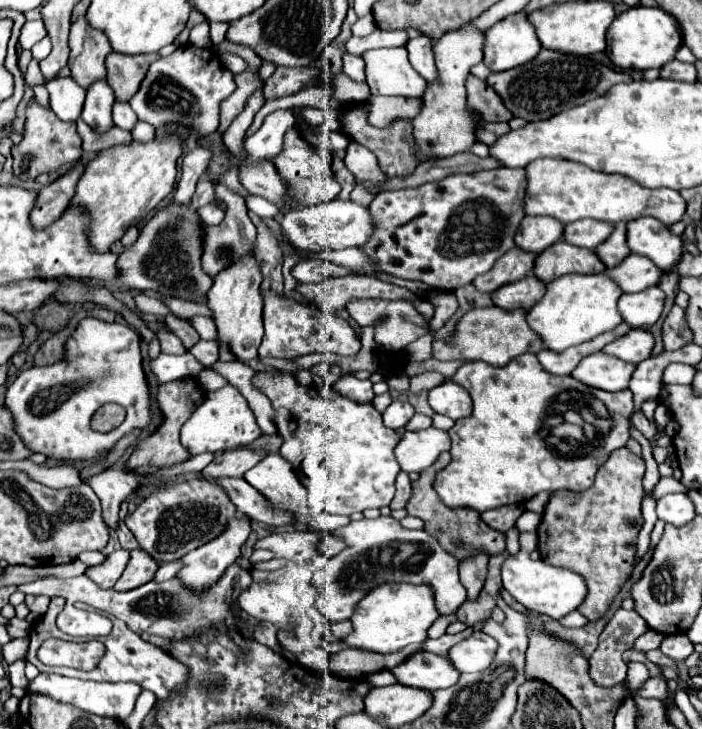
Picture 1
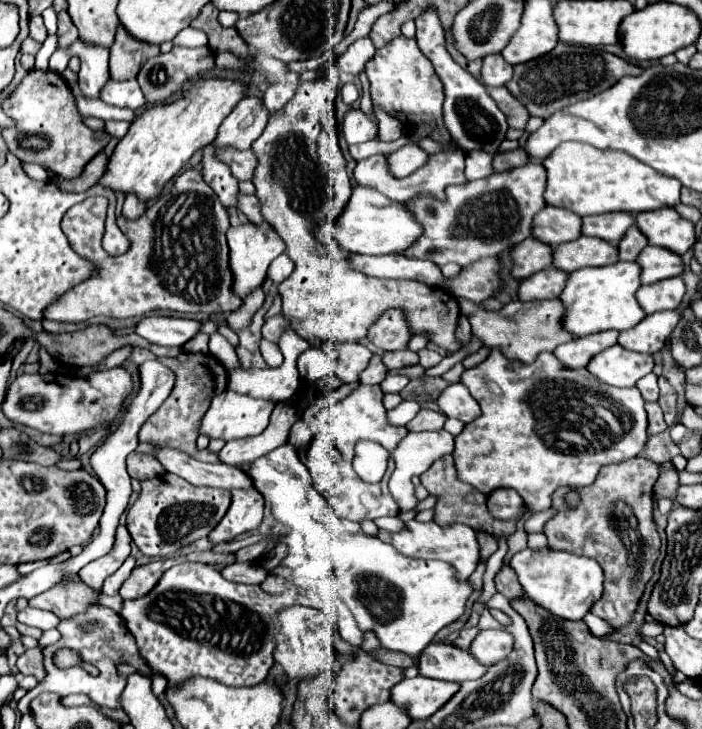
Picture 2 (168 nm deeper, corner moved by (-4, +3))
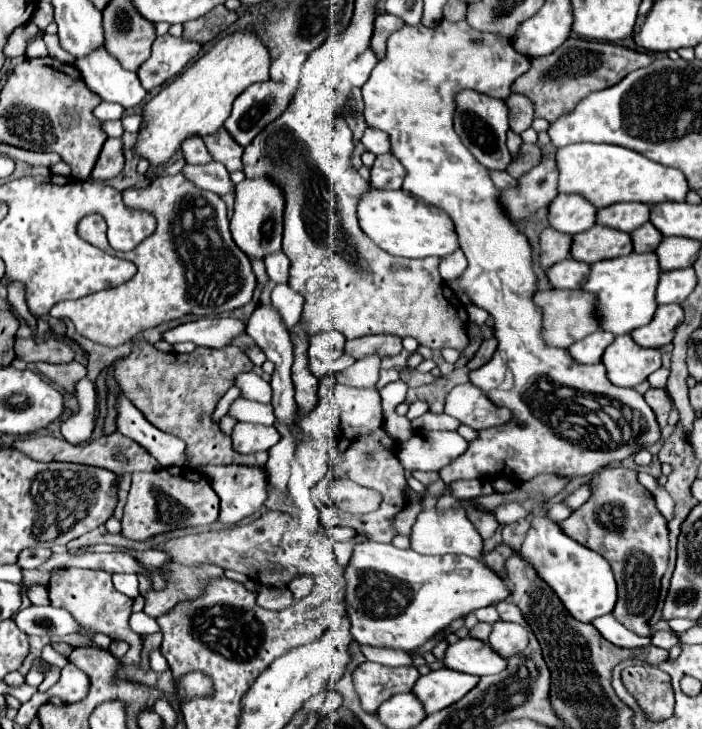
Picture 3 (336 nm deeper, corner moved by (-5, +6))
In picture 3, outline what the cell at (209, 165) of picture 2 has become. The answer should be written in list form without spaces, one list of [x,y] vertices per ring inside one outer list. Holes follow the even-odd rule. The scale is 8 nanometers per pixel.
[[[192,136],[192,138],[186,138],[182,144],[180,144],[180,150],[184,154],[184,160],[188,164],[206,164],[206,162],[212,162],[210,160],[210,154],[206,152],[206,146],[202,142],[200,136]]]

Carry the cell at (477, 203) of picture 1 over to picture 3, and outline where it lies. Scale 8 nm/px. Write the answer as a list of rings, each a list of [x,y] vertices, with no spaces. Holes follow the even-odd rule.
[[[542,158],[542,162],[522,176],[518,188],[500,192],[500,200],[514,222],[532,216],[538,208],[552,202],[558,194],[558,168],[554,158]]]

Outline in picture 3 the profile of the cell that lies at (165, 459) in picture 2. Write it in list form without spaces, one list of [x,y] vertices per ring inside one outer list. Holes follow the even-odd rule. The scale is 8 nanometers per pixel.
[[[118,394],[116,398],[116,412],[118,432],[138,442],[148,454],[152,454],[160,462],[160,466],[188,466],[186,444],[176,436],[154,428],[124,394]]]

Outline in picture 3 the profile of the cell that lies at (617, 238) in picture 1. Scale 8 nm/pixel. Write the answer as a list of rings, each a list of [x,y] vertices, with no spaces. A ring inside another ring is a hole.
[[[646,222],[642,228],[636,228],[632,232],[632,242],[634,242],[634,252],[654,252],[658,244],[662,242],[662,232],[654,228],[654,224]]]

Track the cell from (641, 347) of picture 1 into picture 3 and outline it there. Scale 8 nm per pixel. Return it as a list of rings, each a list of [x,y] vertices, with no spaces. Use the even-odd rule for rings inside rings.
[[[662,304],[658,306],[658,312],[646,328],[636,328],[632,332],[632,338],[642,344],[644,348],[662,348],[672,342],[676,328],[682,324],[684,312],[678,304]]]

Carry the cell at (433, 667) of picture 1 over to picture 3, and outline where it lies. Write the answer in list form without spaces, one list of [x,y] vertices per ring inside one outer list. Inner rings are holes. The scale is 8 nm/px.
[[[470,636],[448,646],[444,664],[450,670],[458,670],[474,676],[498,674],[506,668],[506,660],[488,642]]]

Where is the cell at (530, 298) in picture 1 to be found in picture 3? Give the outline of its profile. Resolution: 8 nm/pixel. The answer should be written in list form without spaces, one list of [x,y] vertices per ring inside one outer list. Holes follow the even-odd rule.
[[[566,258],[558,264],[554,264],[548,270],[548,278],[554,288],[566,288],[566,290],[576,290],[580,288],[590,274],[590,266],[586,262],[578,262],[574,258]]]

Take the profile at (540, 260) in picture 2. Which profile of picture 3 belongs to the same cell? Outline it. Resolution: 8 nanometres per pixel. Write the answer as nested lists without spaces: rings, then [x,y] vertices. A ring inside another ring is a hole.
[[[546,228],[540,234],[540,264],[542,268],[550,268],[556,262],[564,260],[570,256],[570,246],[572,246],[572,236],[564,232],[556,232],[554,228]]]

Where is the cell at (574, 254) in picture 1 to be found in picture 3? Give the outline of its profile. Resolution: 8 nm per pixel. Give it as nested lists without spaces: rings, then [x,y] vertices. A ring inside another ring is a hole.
[[[598,224],[582,234],[576,234],[570,250],[572,258],[586,264],[628,256],[630,252],[632,252],[632,236],[628,232],[598,226]]]

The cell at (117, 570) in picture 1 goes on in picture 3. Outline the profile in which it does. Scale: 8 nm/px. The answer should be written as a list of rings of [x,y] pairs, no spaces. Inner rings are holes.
[[[114,574],[114,586],[118,592],[130,596],[130,598],[136,598],[140,596],[138,592],[138,576],[134,574]]]

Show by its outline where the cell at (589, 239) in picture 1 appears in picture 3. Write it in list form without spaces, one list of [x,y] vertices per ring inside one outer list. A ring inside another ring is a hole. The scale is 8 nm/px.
[[[620,202],[598,210],[598,224],[616,228],[622,232],[632,232],[646,224],[650,218],[650,206],[642,202]]]

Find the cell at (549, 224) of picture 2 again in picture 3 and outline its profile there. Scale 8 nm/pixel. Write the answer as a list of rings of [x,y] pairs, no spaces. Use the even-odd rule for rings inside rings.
[[[558,194],[550,204],[548,220],[552,228],[574,236],[596,224],[596,212],[596,206],[584,196]]]

